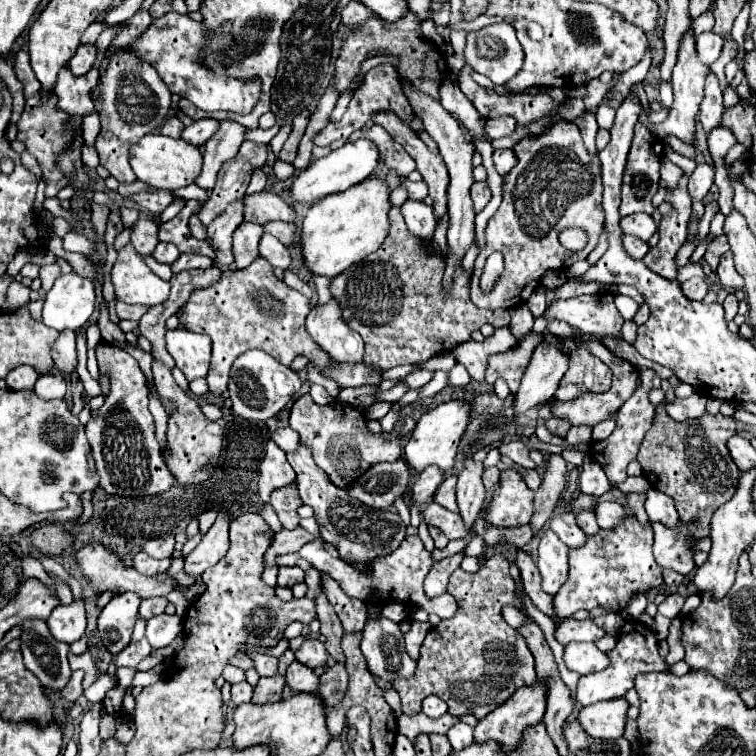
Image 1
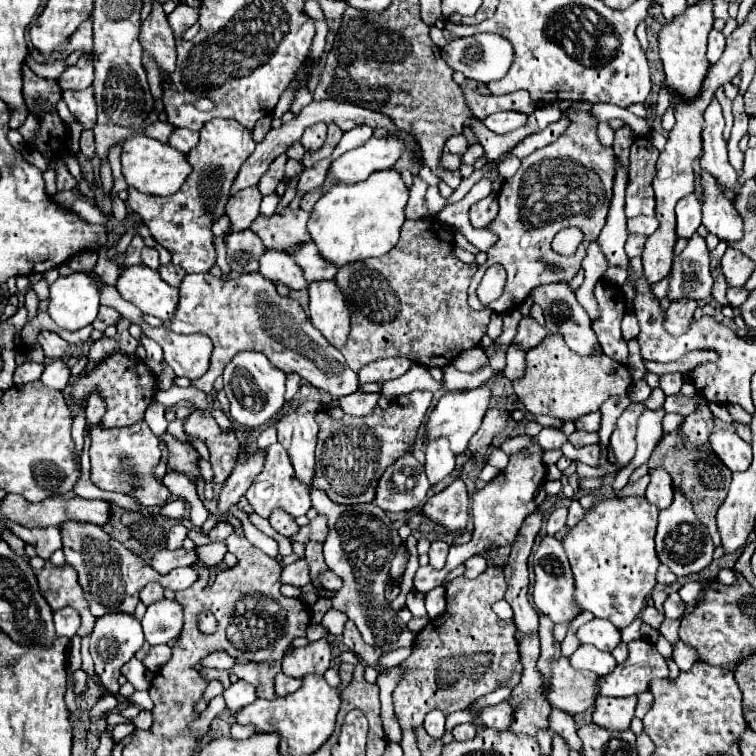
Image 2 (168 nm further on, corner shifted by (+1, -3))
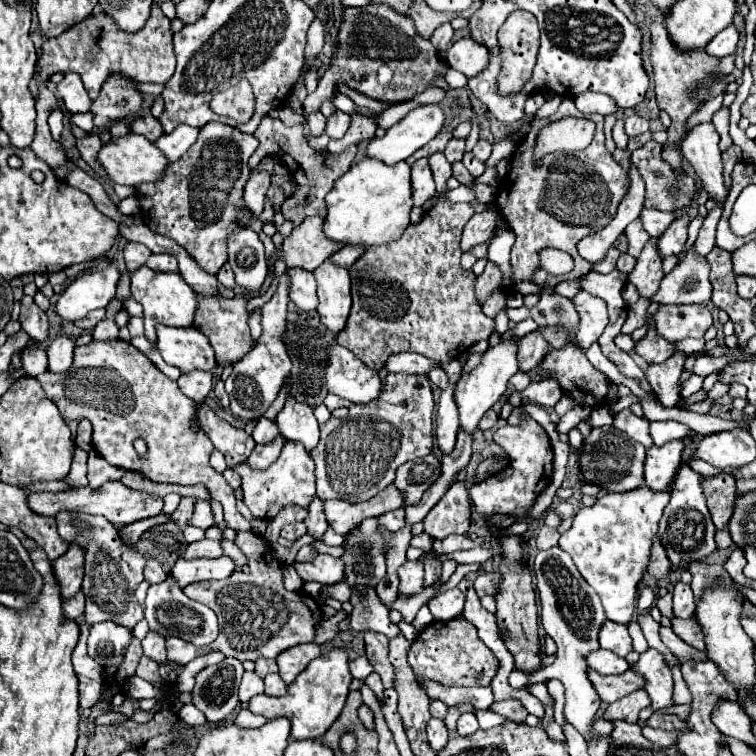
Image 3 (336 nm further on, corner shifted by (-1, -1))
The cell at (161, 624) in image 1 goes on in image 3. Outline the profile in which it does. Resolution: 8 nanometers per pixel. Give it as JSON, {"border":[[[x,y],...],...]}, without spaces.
{"border":[[[168,576],[164,582],[158,582],[148,588],[144,614],[146,614],[150,630],[154,630],[162,636],[180,636],[198,648],[208,646],[218,636],[218,620],[214,618],[214,610],[210,610],[208,606],[204,606],[196,600],[190,600],[172,576]]]}

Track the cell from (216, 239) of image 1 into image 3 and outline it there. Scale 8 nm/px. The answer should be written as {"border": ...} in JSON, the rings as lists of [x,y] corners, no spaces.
{"border":[[[252,168],[250,180],[248,180],[246,190],[244,190],[244,200],[252,212],[258,212],[258,216],[264,208],[264,194],[266,194],[268,186],[270,186],[270,174],[266,170]]]}

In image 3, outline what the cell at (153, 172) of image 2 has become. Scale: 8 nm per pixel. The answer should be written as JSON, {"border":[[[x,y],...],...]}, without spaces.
{"border":[[[134,132],[112,138],[108,144],[102,144],[96,154],[96,160],[106,170],[108,178],[112,182],[124,184],[124,186],[140,186],[142,182],[154,182],[154,180],[162,178],[162,170],[166,170],[166,164],[168,164],[164,154],[158,152],[158,148],[154,148],[152,142],[148,142],[146,138],[142,138],[140,134],[134,134]]]}

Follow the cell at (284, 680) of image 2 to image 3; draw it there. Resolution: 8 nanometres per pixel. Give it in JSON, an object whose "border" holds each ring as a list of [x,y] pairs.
{"border":[[[268,674],[264,678],[264,684],[266,684],[266,690],[264,690],[266,696],[282,696],[288,690],[288,686],[282,682],[280,674]]]}

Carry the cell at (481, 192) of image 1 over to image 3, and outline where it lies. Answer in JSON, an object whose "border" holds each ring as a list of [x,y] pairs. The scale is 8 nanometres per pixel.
{"border":[[[496,210],[474,214],[470,218],[470,222],[464,226],[464,234],[462,234],[462,240],[460,240],[462,252],[468,252],[472,246],[478,246],[478,244],[486,242],[494,234],[496,222],[498,222]]]}

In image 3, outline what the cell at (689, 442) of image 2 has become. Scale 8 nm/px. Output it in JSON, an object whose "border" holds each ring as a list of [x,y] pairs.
{"border":[[[730,474],[702,478],[702,488],[708,500],[714,526],[726,528],[726,522],[730,520],[730,514],[734,510],[734,500],[736,500],[736,478]]]}

